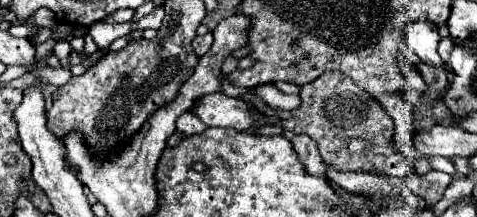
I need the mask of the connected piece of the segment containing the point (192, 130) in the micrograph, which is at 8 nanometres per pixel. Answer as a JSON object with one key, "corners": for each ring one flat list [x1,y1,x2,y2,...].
{"corners":[[186,110,186,112,176,120,176,132,182,134,184,138,186,138,186,136,202,134,204,130,206,130,204,122,200,122,200,118,198,118,192,110]]}

